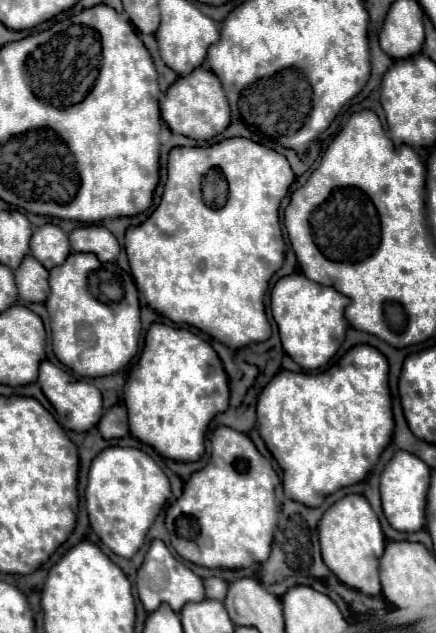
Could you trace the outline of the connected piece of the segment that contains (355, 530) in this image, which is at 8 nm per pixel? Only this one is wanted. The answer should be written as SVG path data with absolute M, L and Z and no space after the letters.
M346 495L336 501L320 519L318 525L320 551L326 567L348 587L364 595L380 595L378 561L384 553L384 533L376 513L362 495Z

